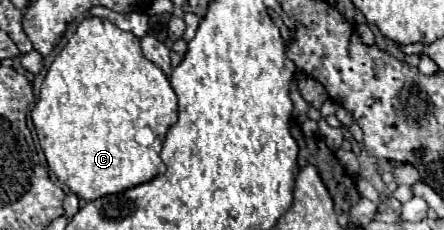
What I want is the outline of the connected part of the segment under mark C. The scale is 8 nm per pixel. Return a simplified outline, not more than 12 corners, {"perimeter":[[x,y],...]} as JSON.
{"perimeter":[[86,17],[32,121],[86,201],[162,175],[176,93]]}

